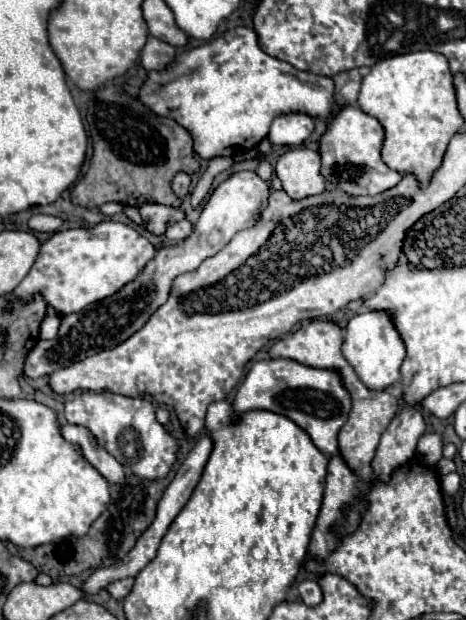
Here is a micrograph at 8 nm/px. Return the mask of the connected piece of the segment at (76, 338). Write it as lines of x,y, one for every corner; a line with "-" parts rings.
256,172
232,174
212,192
190,238
186,238
182,244
160,248
154,254
154,258
142,268
142,272
124,288
120,288
116,294
100,302
94,302
76,314
62,316
58,336
54,340
40,340
30,350
24,364
24,376
26,378
50,376
54,370
66,368
74,362
80,362
102,350
112,350
114,346
122,344
126,338
138,332
148,322
148,318
168,300
170,284
178,274
196,270
206,258
218,254
218,250
222,250
236,232
246,230
254,226
254,222
258,222
260,212
266,208
268,196
270,186
262,178
258,178

